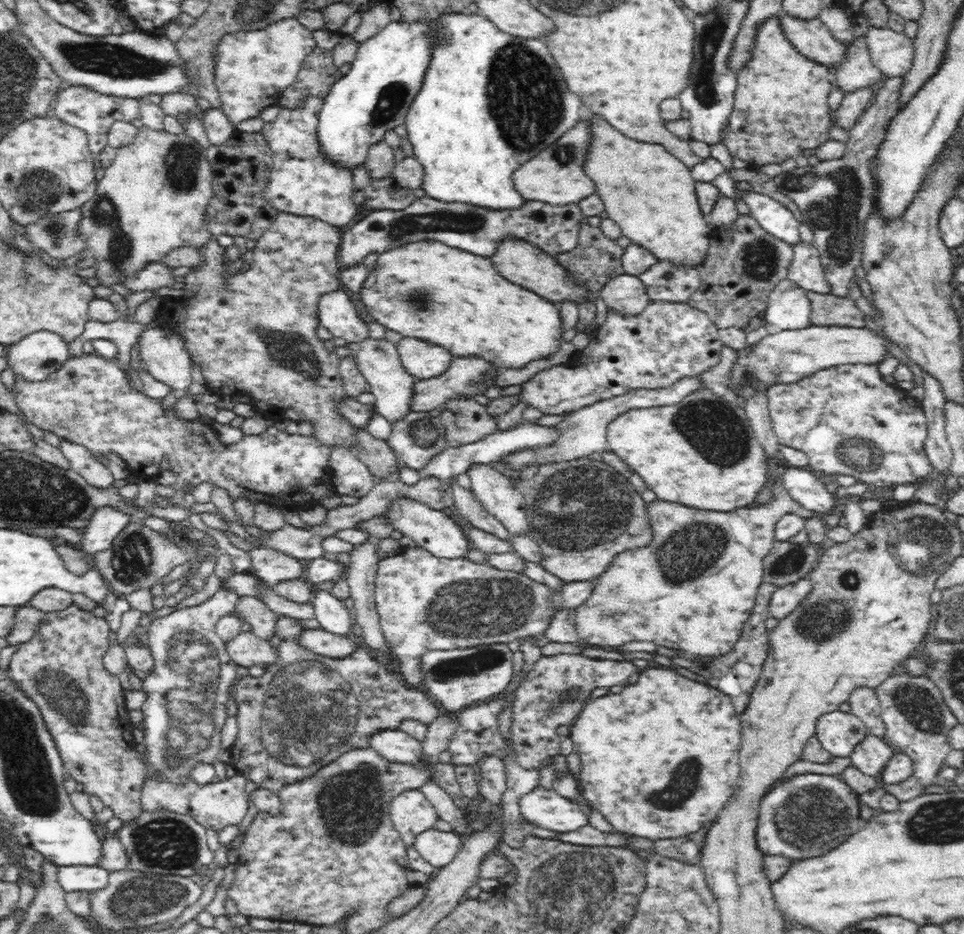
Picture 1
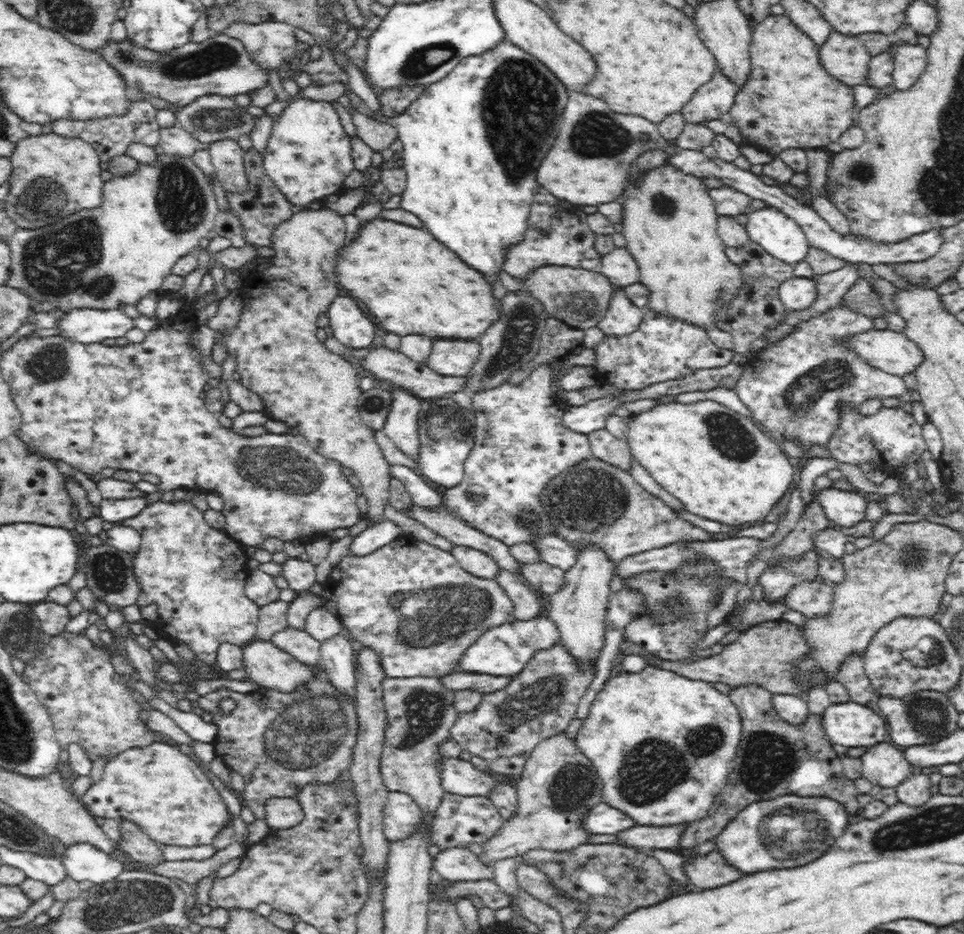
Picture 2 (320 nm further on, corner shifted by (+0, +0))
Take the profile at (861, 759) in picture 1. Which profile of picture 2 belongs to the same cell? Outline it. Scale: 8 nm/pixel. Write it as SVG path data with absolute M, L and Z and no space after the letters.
M880 742L861 754L862 774L874 785L897 787L907 776L920 772L904 760L901 748Z

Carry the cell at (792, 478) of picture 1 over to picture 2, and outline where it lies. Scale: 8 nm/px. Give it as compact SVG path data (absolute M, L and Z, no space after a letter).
M830 486L816 492L814 503L818 505L818 509L822 510L823 517L840 526L852 526L865 519L867 502L856 491L847 491Z

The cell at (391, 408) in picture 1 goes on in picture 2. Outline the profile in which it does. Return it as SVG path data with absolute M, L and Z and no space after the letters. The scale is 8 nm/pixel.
M406 389L392 390L392 404L385 418L383 431L406 455L417 460L418 415L422 399Z

